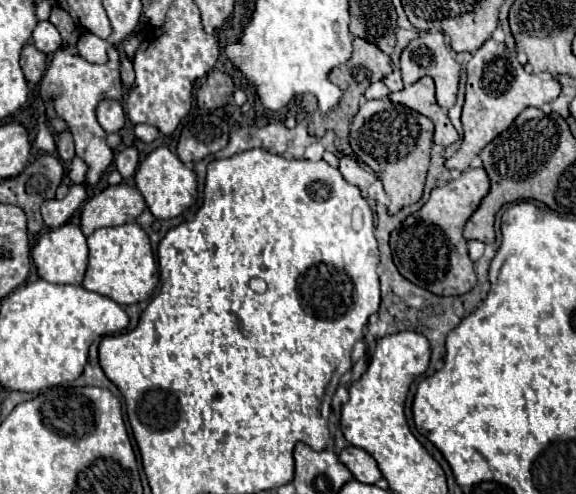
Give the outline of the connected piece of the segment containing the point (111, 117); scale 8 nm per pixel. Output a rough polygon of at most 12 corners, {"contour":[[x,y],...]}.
{"contour":[[101,100],[97,120],[107,134],[125,126],[121,104]]}

